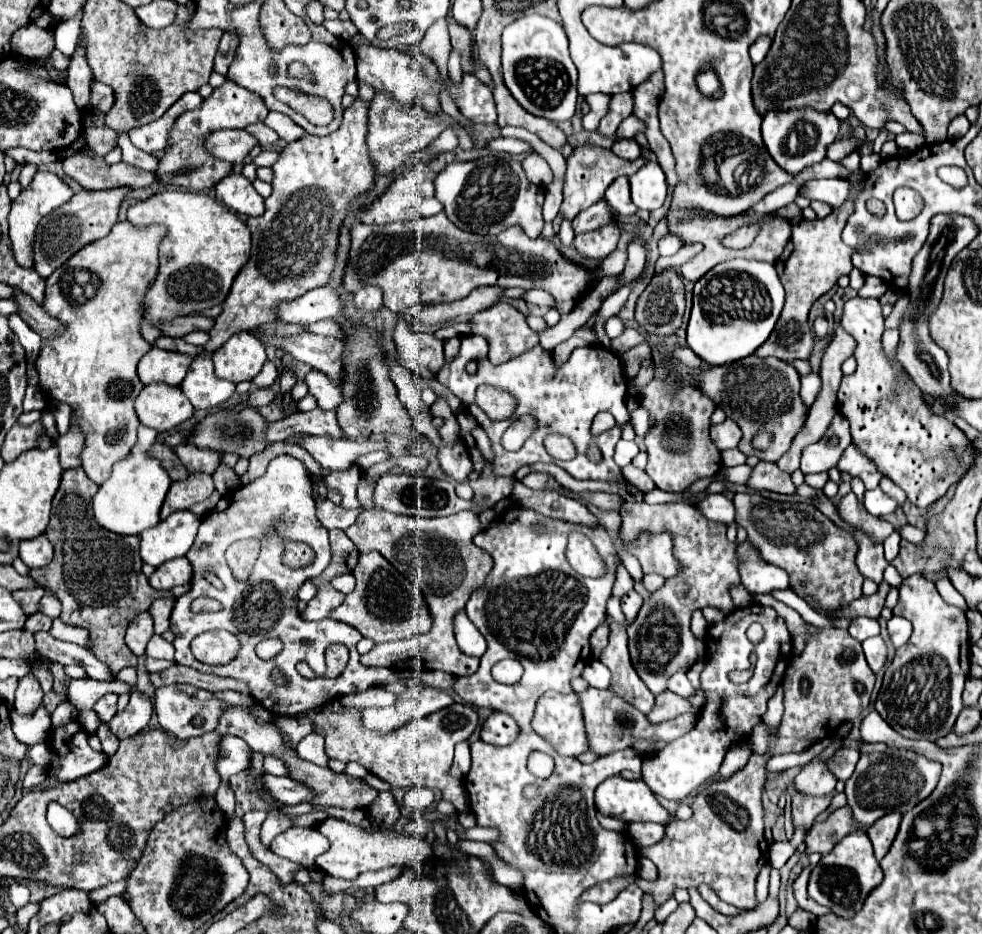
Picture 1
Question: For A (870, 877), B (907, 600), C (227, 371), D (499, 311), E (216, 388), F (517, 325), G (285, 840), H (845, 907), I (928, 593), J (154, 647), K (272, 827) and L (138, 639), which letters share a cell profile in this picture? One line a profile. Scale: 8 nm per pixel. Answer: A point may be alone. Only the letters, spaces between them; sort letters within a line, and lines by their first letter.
A H
B I
C
D F
E
G
J
K
L

